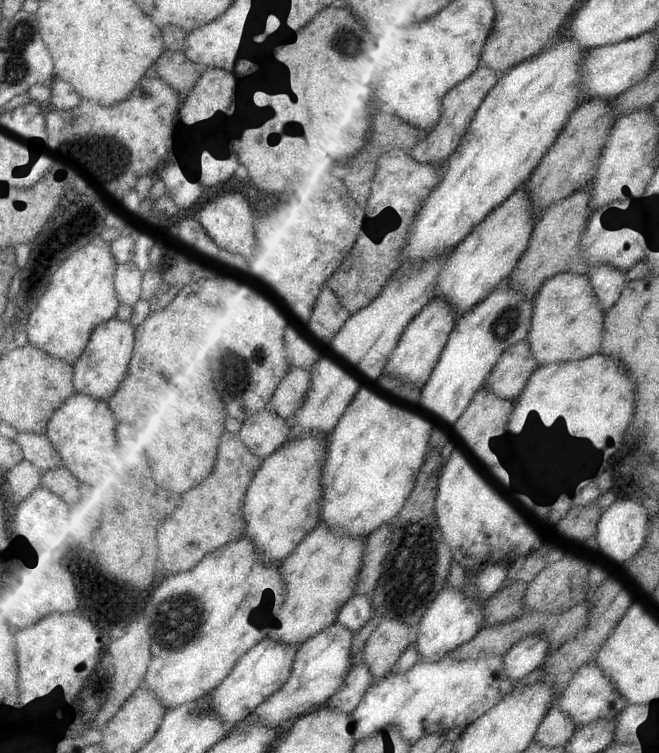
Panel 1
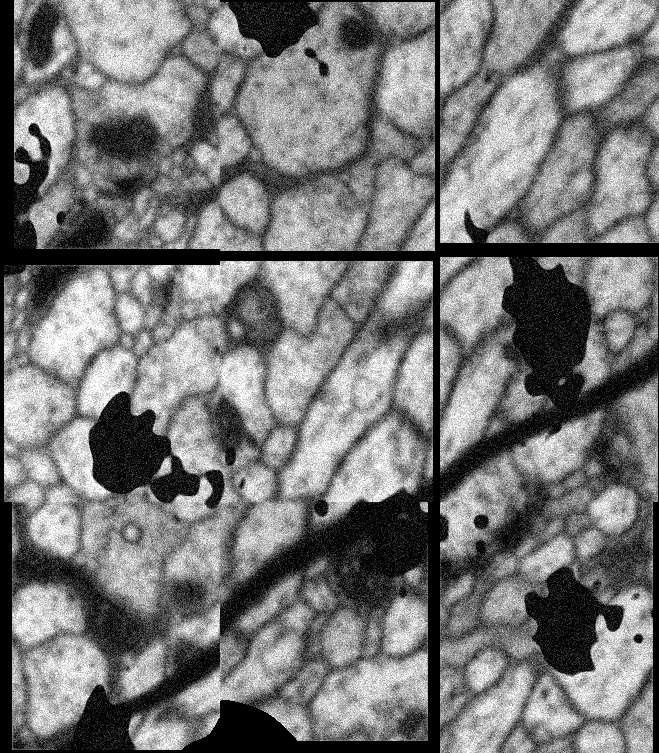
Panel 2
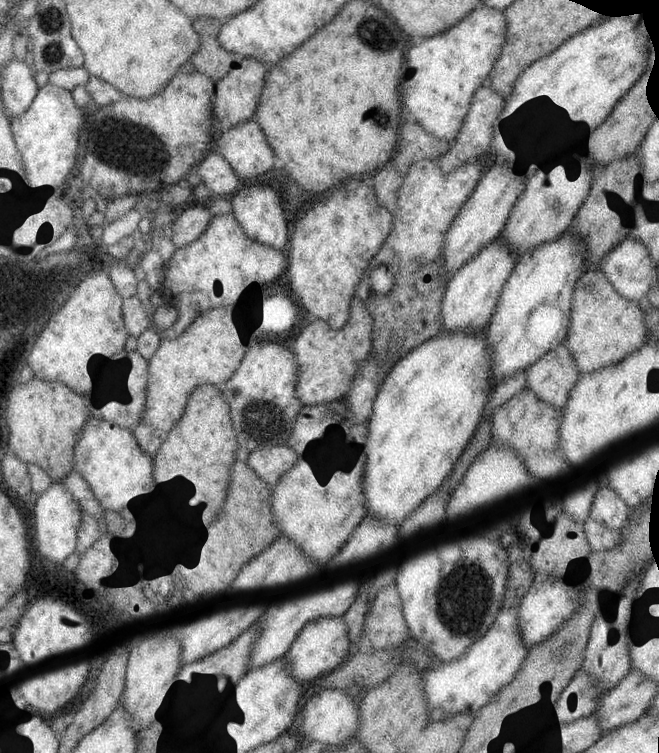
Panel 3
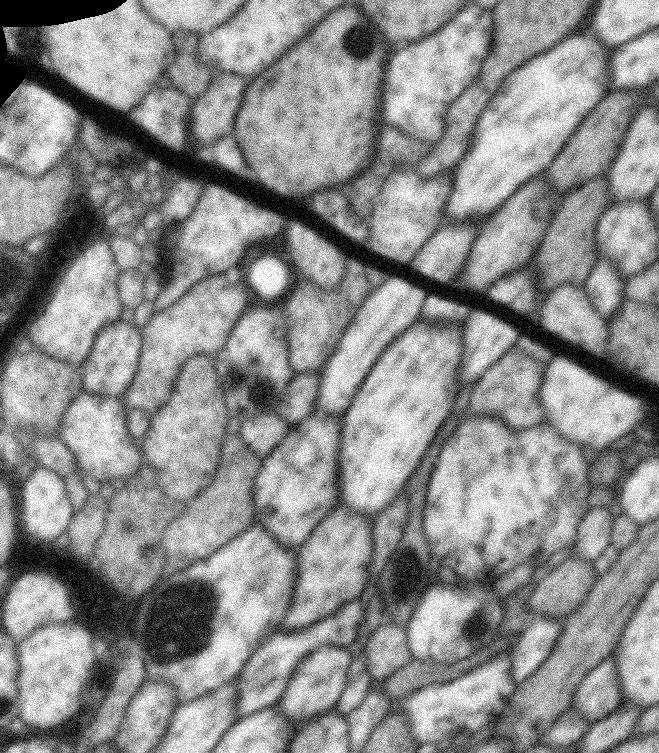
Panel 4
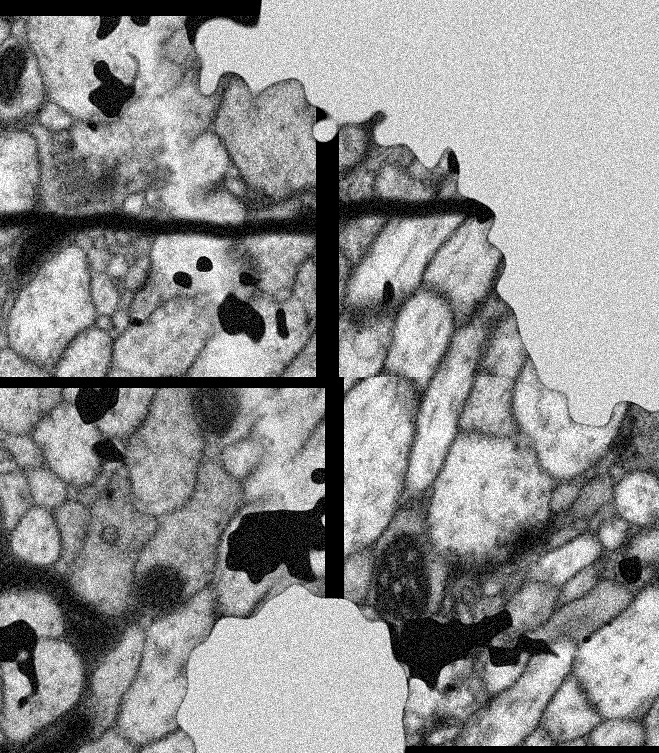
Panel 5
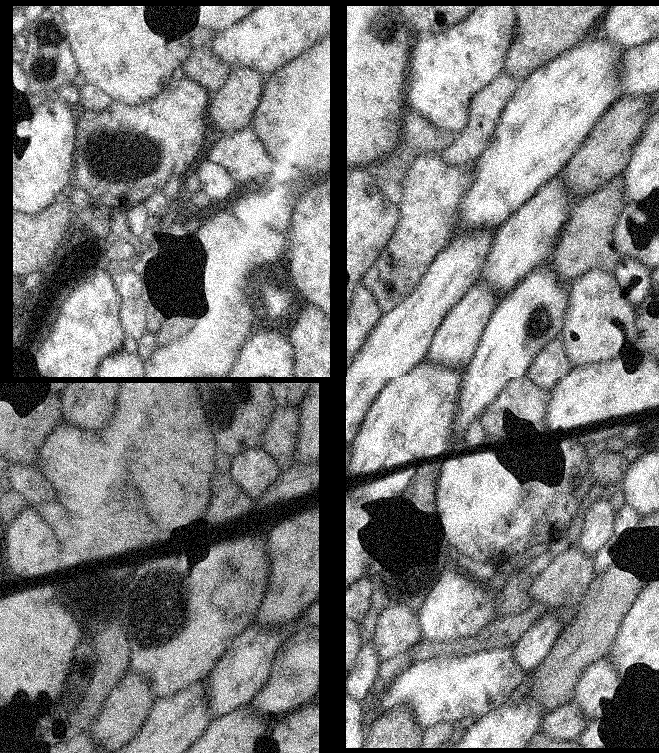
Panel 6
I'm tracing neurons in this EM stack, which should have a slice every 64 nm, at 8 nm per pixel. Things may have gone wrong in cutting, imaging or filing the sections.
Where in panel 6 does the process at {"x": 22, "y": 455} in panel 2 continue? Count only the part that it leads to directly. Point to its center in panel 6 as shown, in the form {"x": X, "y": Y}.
{"x": 31, "y": 485}

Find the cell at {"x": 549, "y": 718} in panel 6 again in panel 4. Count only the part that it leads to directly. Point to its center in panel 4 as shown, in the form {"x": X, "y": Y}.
{"x": 566, "y": 732}

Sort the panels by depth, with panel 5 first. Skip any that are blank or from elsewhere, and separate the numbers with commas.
5, 2, 1, 6, 4, 3

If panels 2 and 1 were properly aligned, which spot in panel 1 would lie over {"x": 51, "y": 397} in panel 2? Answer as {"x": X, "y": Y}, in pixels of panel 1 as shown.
{"x": 45, "y": 372}

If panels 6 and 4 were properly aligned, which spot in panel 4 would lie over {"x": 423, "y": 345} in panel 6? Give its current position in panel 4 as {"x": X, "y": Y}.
{"x": 409, "y": 319}

